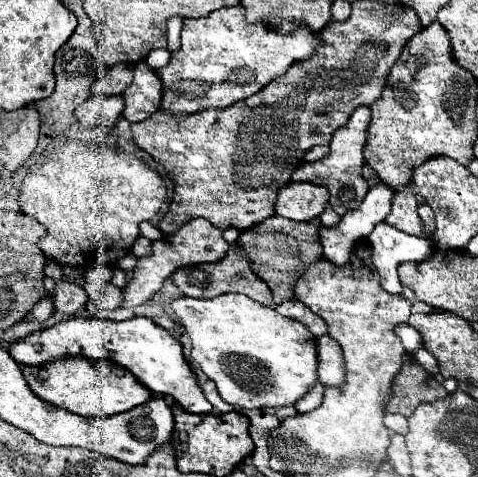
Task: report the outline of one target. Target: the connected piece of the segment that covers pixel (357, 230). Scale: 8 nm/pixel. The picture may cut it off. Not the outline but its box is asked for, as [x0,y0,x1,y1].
[321,184,393,268]

